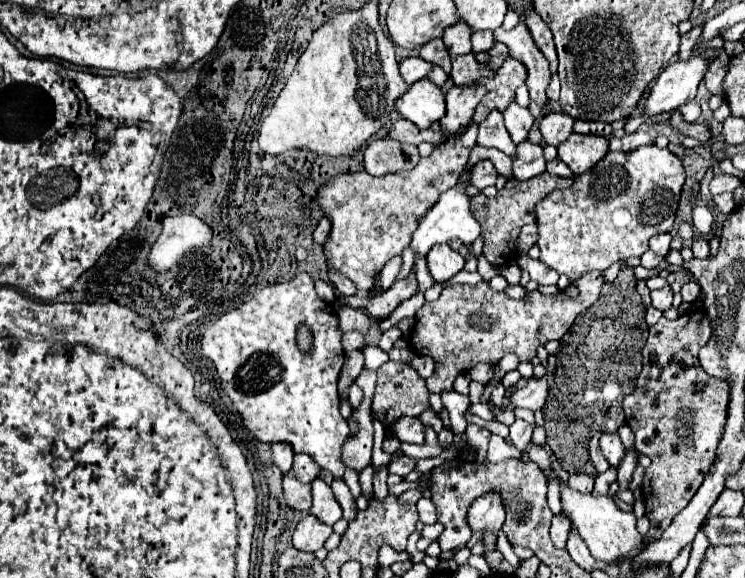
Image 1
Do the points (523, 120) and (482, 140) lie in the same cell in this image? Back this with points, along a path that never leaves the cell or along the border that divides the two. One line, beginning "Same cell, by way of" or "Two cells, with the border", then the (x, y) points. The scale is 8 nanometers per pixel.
Two cells, with the border (502, 113), (505, 128), (509, 131), (516, 145)

